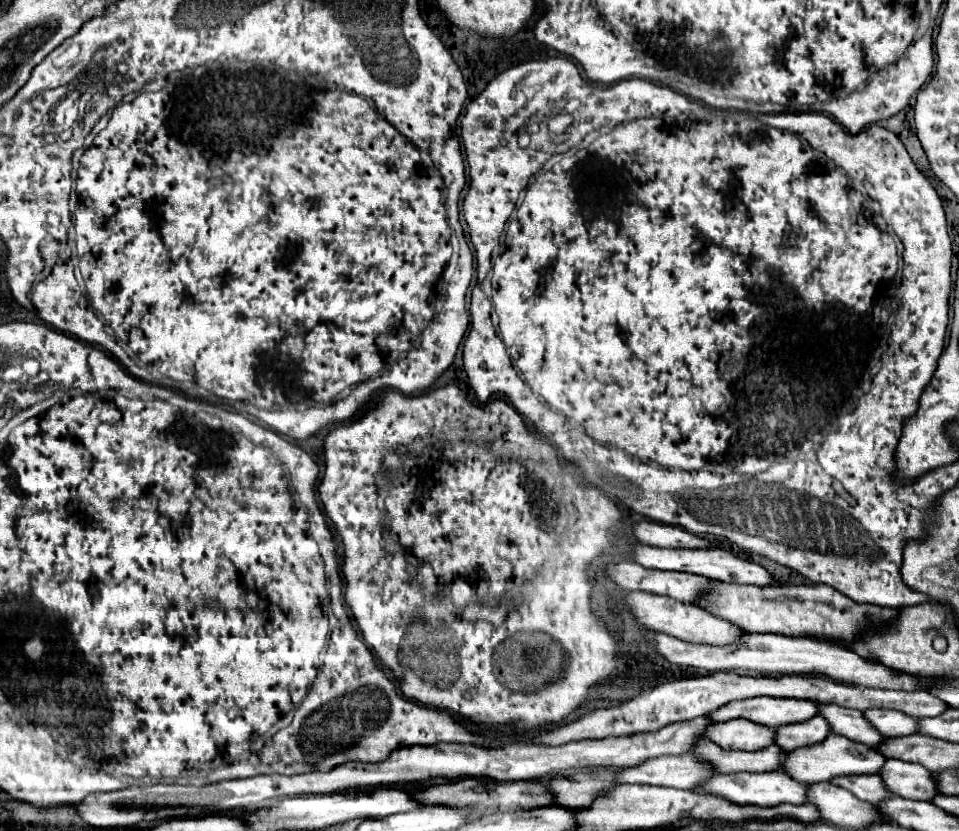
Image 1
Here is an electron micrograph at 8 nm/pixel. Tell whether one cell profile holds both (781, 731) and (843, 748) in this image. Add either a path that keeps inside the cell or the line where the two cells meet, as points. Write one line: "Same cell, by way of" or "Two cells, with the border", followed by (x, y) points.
Two cells, with the border (784, 752), (792, 752), (793, 749), (801, 748), (805, 745), (818, 744), (818, 742), (824, 740), (824, 738), (828, 736), (828, 734), (830, 733)

